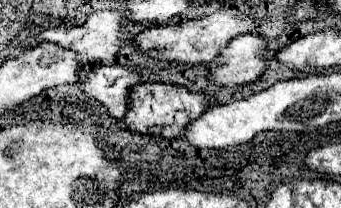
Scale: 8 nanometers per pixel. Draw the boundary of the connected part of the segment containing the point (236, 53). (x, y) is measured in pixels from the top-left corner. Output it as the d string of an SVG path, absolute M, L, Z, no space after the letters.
M243 34L209 64L211 80L219 86L239 86L255 82L269 64L269 40L261 34Z

